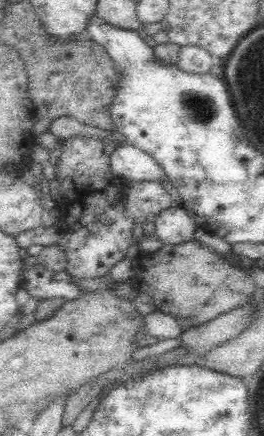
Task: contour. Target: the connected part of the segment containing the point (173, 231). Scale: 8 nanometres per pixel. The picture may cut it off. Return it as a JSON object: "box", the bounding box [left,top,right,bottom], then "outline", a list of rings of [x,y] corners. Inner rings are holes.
{"box":[154,206,197,244],"outline":[[[182,206],[162,210],[154,220],[155,234],[162,243],[181,244],[193,238],[197,228],[194,218]]]}

